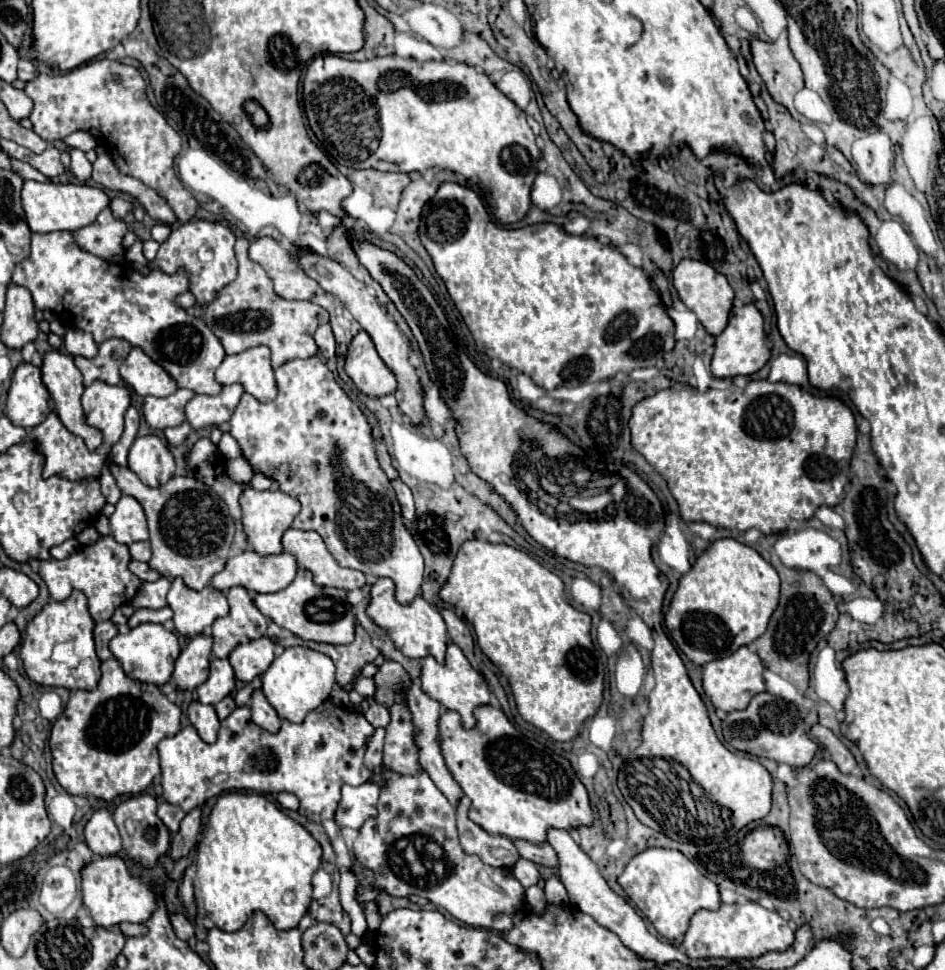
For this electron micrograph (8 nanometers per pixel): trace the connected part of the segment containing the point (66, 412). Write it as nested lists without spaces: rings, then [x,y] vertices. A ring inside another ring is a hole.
[[[49,350],[47,354],[43,354],[43,364],[41,364],[41,380],[45,384],[45,388],[49,390],[51,398],[55,400],[55,412],[61,418],[61,422],[65,424],[65,428],[77,436],[81,436],[87,444],[89,450],[95,450],[101,444],[101,432],[87,426],[85,424],[85,412],[81,408],[81,394],[83,394],[83,376],[77,370],[73,356],[69,354],[61,354],[57,350]]]

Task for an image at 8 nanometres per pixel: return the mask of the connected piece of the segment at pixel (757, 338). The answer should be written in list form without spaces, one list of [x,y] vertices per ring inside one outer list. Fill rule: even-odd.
[[[753,304],[733,308],[729,314],[727,328],[715,336],[715,352],[711,358],[711,372],[717,378],[735,378],[739,374],[749,376],[765,366],[771,352],[765,346],[765,330],[763,330],[763,316]]]

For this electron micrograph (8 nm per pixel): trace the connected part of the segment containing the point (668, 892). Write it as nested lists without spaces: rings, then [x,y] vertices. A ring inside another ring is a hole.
[[[651,848],[629,860],[623,874],[617,878],[629,900],[647,916],[655,930],[667,940],[681,940],[689,926],[689,918],[701,910],[719,910],[717,884],[705,878],[691,860],[677,850]]]

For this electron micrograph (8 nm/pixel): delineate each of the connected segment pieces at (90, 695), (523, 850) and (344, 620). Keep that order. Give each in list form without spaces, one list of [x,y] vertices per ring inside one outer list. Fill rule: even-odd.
[[[111,658],[101,664],[101,680],[95,690],[71,692],[71,698],[65,706],[65,712],[53,724],[49,748],[51,748],[51,764],[57,782],[75,796],[95,796],[99,800],[111,802],[121,794],[139,794],[143,792],[159,770],[159,754],[157,744],[163,738],[175,736],[181,730],[181,710],[177,704],[169,702],[155,684],[137,682],[125,676],[121,664]]]
[[[513,840],[513,842],[515,842],[515,848],[519,850],[521,858],[527,858],[527,860],[541,864],[541,866],[557,868],[557,854],[547,842],[543,842],[543,844],[533,844],[527,840]]]
[[[297,570],[295,580],[287,588],[273,594],[255,594],[253,602],[277,626],[287,628],[289,632],[293,632],[303,640],[325,642],[325,644],[347,644],[353,642],[355,638],[355,622],[353,622],[355,614],[353,606],[347,602],[347,592],[337,588],[317,586],[309,570]]]

